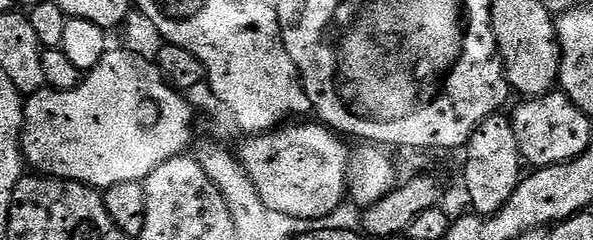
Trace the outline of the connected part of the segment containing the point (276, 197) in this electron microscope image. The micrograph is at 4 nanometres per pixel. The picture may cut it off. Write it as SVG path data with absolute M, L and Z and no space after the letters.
M297 123L246 140L249 142L239 149L239 160L273 214L317 223L320 217L331 216L340 207L341 200L346 200L351 149L324 124L293 124Z

